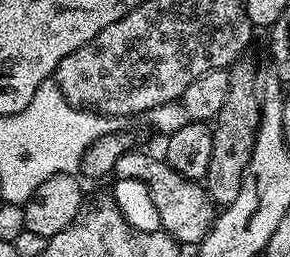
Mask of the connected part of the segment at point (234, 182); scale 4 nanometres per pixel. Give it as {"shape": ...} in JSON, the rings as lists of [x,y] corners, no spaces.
{"shape":[[[241,58],[231,65],[228,77],[230,94],[214,121],[210,170],[206,177],[208,197],[216,206],[227,206],[234,202],[234,198],[238,198],[238,190],[242,190],[242,178],[246,174],[246,166],[252,157],[256,135],[260,129],[262,96],[261,93],[256,93],[255,66],[248,58]]]}

